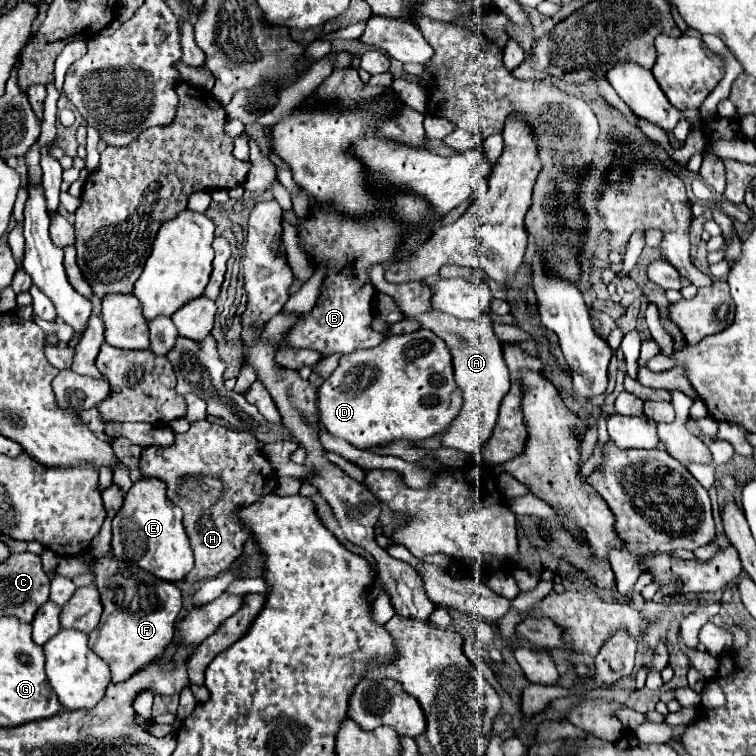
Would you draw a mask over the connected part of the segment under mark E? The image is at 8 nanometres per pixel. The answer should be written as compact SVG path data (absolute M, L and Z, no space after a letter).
M142 477L128 491L120 513L112 521L112 553L124 561L136 563L154 577L170 583L182 581L194 567L192 549L182 527L182 511L164 495L164 483Z

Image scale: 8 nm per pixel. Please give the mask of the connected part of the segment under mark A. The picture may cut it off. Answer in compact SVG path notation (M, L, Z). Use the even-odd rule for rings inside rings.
M432 311L420 317L414 317L422 323L424 329L434 331L438 337L442 337L452 353L452 365L454 365L454 379L464 395L462 411L458 413L456 421L452 421L450 429L442 437L444 447L458 449L468 455L478 455L482 445L490 439L492 429L498 419L498 407L504 395L510 389L510 375L508 367L504 363L502 355L502 343L494 333L494 319L490 313L482 313L480 317L472 321L462 321L452 315Z

